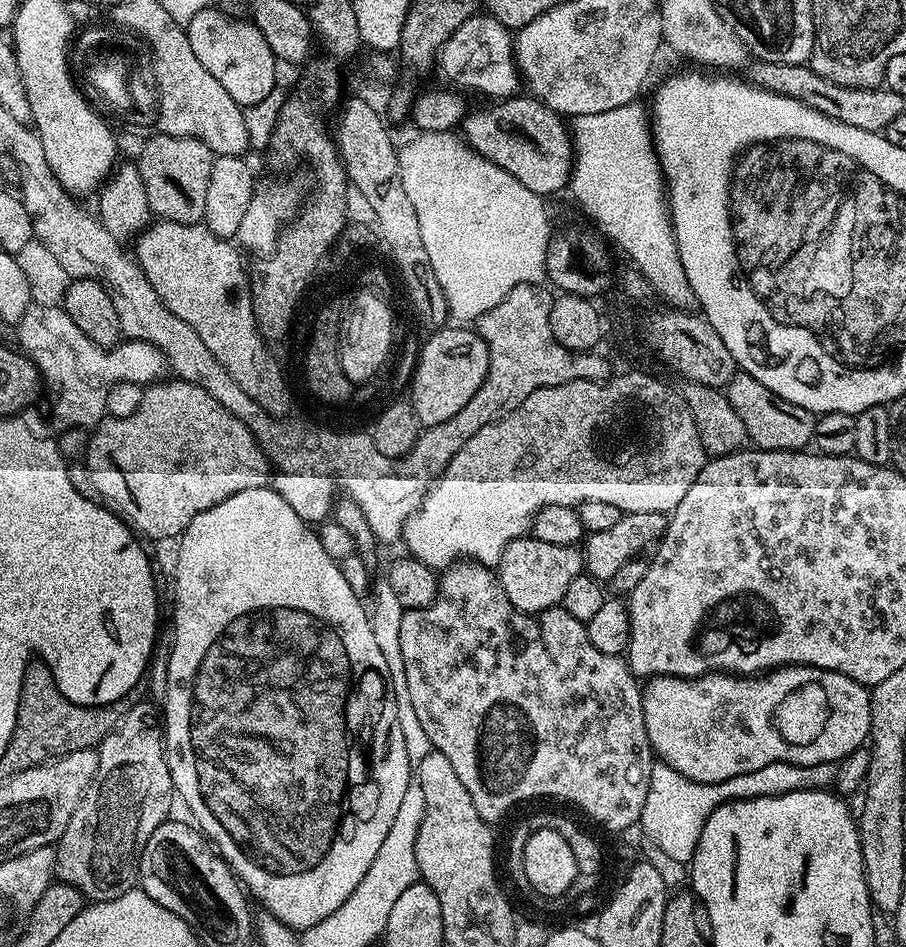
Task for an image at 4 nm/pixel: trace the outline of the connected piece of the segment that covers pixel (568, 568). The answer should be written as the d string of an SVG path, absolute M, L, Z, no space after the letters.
M521 538L511 540L500 555L498 579L506 598L521 614L539 614L563 601L566 586L585 571L583 551L573 545L551 545L550 542Z

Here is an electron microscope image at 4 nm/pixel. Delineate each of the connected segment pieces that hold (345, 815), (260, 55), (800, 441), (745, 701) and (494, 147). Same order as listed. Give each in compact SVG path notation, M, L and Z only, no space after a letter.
M253 490L250 492L239 492L223 500L218 508L206 510L203 516L196 516L194 522L190 522L187 532L179 537L180 557L176 560L176 613L172 616L172 624L176 629L172 632L172 653L166 656L168 662L168 691L163 697L164 712L162 708L162 731L164 733L164 746L168 758L168 769L172 775L172 786L177 797L184 799L186 807L192 811L191 819L195 827L208 837L217 852L224 857L229 868L236 874L236 879L253 897L264 903L263 907L270 914L274 914L286 926L297 930L303 930L322 922L322 918L330 918L334 910L354 894L358 882L366 875L366 870L370 870L370 862L378 854L382 847L382 842L386 839L386 834L390 834L390 826L394 826L394 817L398 814L398 806L402 803L402 797L406 795L406 786L414 778L414 766L406 754L406 742L402 739L402 729L398 727L398 706L394 702L394 690L386 670L386 662L380 659L378 652L378 642L374 642L372 637L372 621L366 618L366 608L363 603L358 602L358 597L354 590L348 588L345 580L340 578L339 563L333 562L330 557L324 554L324 547L318 539L317 533L309 528L307 523L300 521L297 516L292 515L290 509L284 501L279 499L272 490Z
M215 7L203 8L185 25L190 48L210 74L222 83L226 92L240 107L252 106L262 101L277 87L276 67L278 61L261 32L251 21L236 20Z
M736 374L726 385L726 395L730 406L734 406L738 413L738 418L742 418L742 426L746 426L749 441L757 449L766 452L794 452L807 449L813 443L816 435L813 413L794 402L786 402L781 396L762 386L758 378Z
M789 664L763 674L729 674L714 672L707 676L689 678L686 676L653 676L643 685L644 721L646 734L652 743L652 751L663 763L669 764L678 774L690 778L699 784L717 784L730 778L738 778L738 774L750 774L750 770L758 770L761 766L770 766L770 762L790 762L802 766L840 762L852 752L865 747L872 727L870 726L870 692L865 685L854 682L848 676L837 672L827 672L821 668L808 668L805 664Z
M516 94L509 99L501 99L499 102L493 103L493 108L485 116L474 110L469 111L463 119L462 136L475 152L482 152L487 160L502 166L502 170L514 174L518 178L518 182L522 182L522 186L526 186L526 190L534 190L534 194L548 198L551 197L551 192L560 192L563 188L565 191L569 187L574 163L572 134L565 117L561 116L559 112L547 108L531 94L523 95Z

